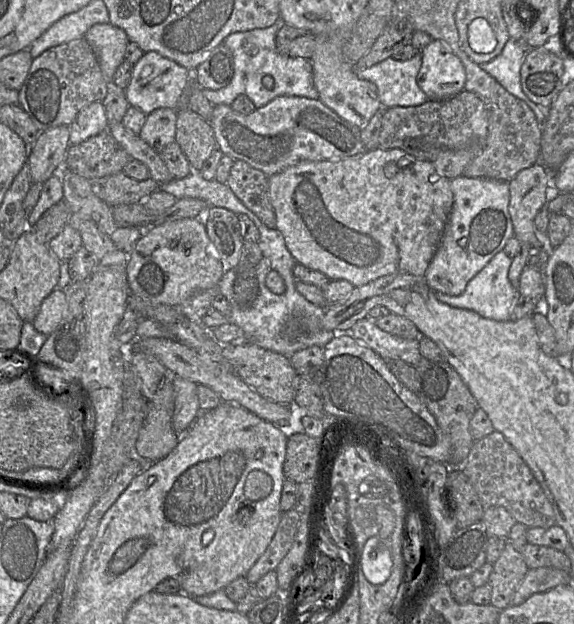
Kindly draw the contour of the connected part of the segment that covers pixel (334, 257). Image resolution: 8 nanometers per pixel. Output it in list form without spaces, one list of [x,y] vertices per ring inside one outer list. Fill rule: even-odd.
[[[377,147],[360,155],[339,160],[305,161],[268,177],[269,199],[275,212],[276,229],[284,237],[285,245],[295,261],[307,268],[323,273],[328,279],[345,280],[354,287],[365,285],[390,274],[410,274],[424,277],[426,270],[440,244],[452,207],[454,196],[451,180],[441,175],[434,164],[409,155],[399,148]]]

